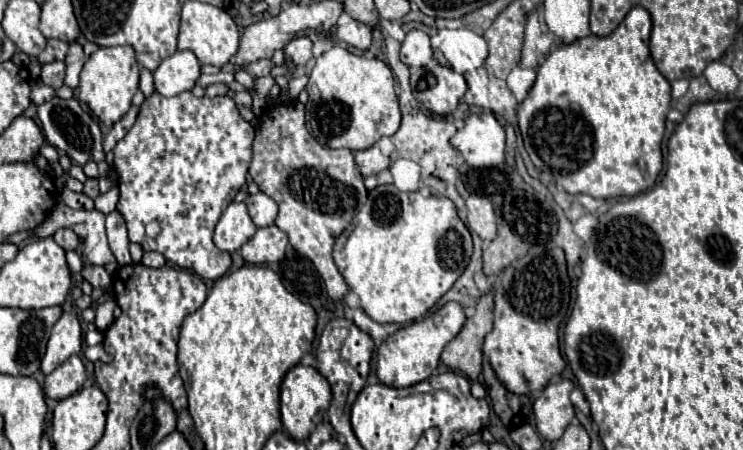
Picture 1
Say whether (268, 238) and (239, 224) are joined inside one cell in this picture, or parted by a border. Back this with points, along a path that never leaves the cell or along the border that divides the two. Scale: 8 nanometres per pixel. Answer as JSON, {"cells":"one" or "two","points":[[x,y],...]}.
{"cells":"two","points":[[239,253],[242,248],[242,245],[244,245],[244,243],[246,243],[248,239],[251,239],[254,236],[254,233],[256,233],[257,229]]}

